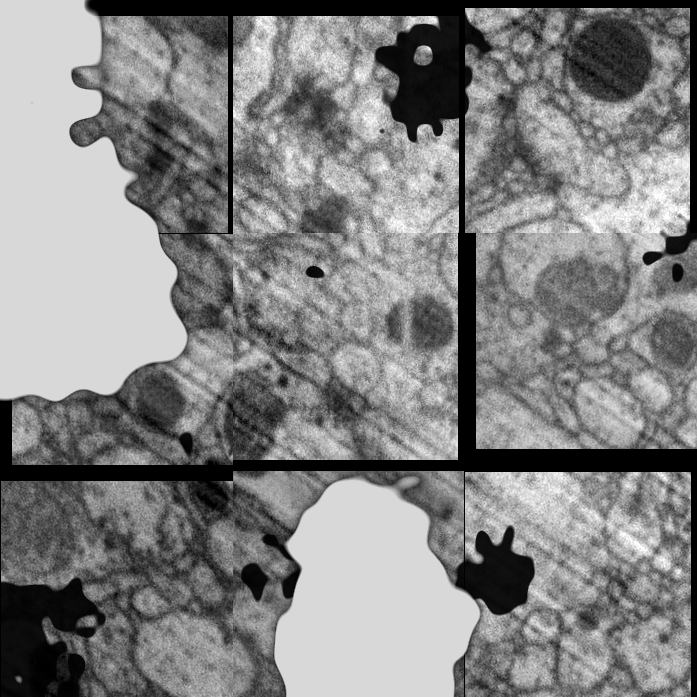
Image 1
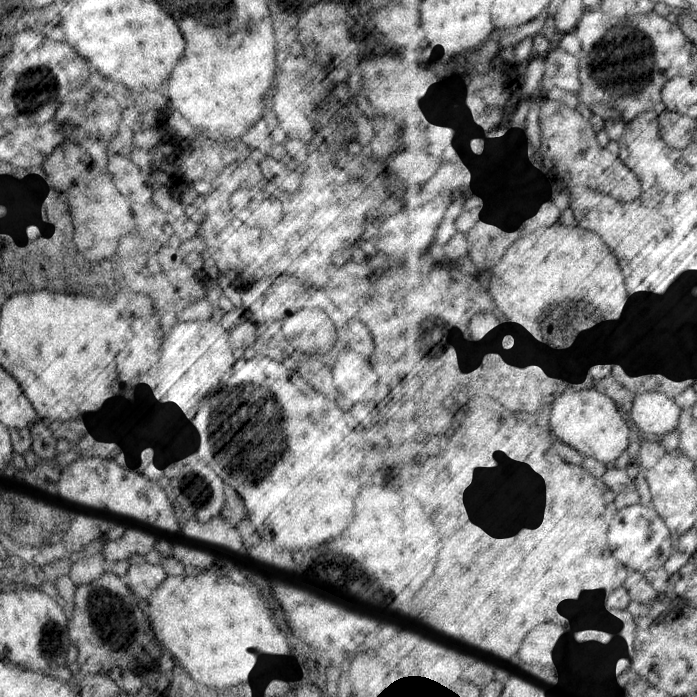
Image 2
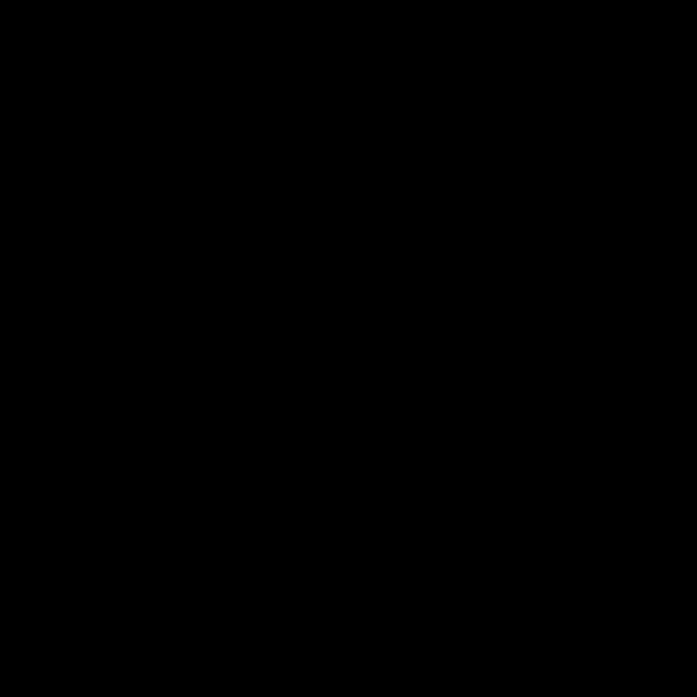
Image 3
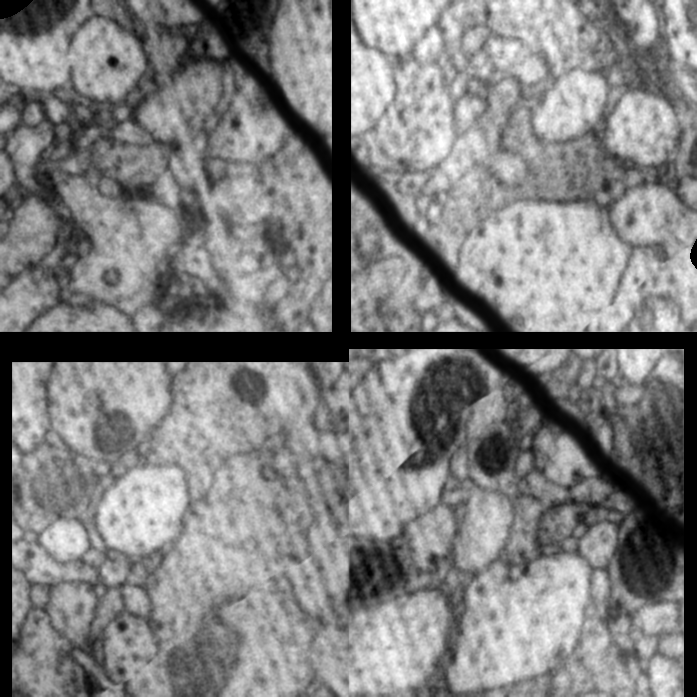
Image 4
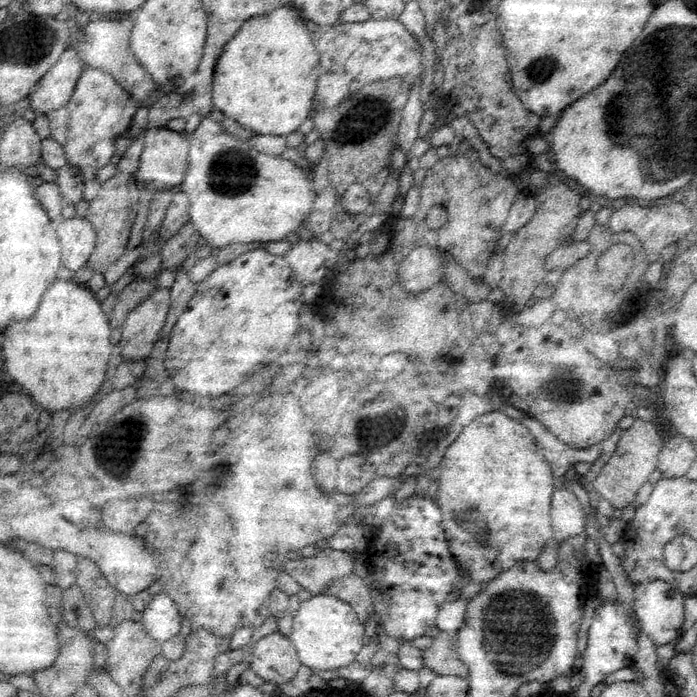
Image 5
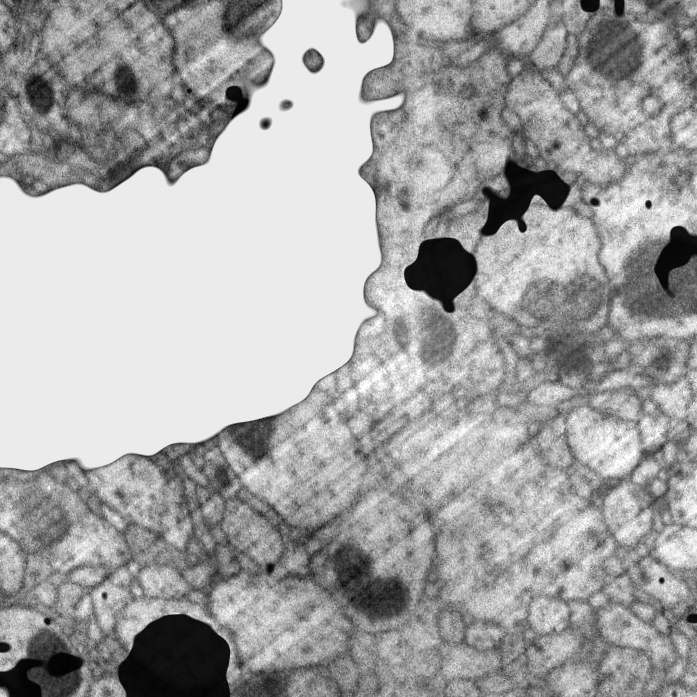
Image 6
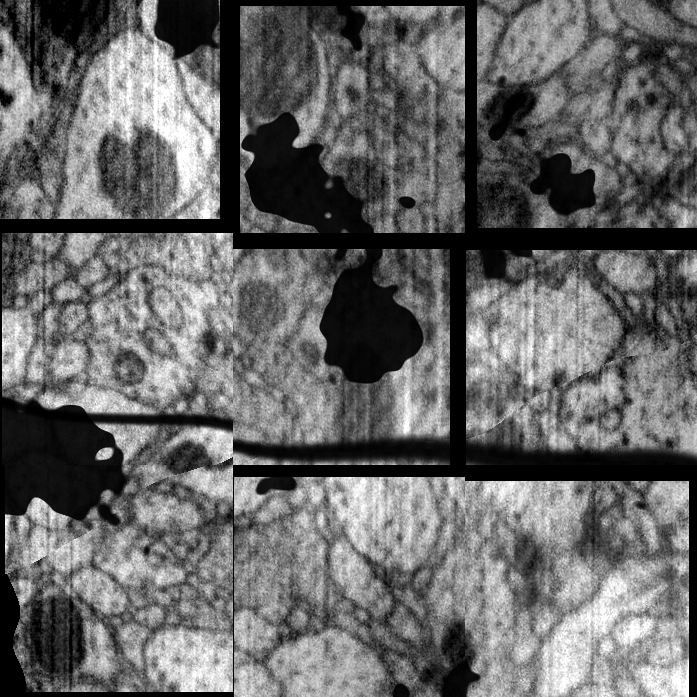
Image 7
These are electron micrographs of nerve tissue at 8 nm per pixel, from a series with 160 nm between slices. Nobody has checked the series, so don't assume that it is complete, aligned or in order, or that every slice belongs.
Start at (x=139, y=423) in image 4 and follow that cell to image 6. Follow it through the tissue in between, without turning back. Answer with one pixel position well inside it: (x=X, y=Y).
(x=541, y=265)

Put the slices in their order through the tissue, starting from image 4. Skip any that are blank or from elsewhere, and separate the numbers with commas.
4, 2, 1, 6, 5, 7

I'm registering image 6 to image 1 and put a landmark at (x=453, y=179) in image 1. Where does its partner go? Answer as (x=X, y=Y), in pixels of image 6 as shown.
(x=459, y=163)

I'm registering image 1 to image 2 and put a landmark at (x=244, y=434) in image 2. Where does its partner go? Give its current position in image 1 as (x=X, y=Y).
(x=240, y=422)

